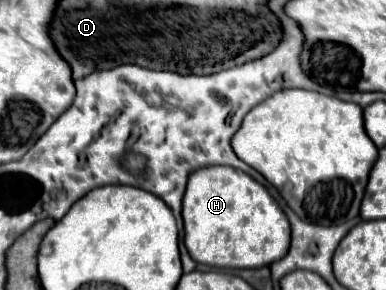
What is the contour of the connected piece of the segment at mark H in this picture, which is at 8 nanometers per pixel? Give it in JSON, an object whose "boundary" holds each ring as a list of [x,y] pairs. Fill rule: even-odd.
{"boundary":[[[224,165],[204,167],[190,175],[184,193],[184,243],[192,259],[222,269],[260,269],[276,263],[290,247],[290,223],[266,191],[250,175]]]}

